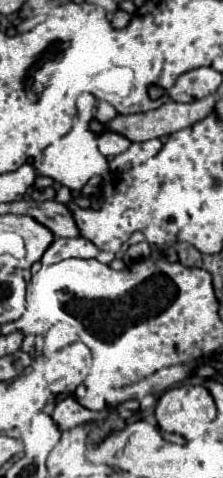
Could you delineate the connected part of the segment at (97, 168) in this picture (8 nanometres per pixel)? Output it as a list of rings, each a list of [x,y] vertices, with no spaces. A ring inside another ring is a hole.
[[[82,93],[76,101],[76,109],[78,109],[78,115],[76,115],[76,121],[74,121],[74,127],[70,129],[70,133],[66,133],[62,137],[62,141],[58,143],[52,143],[48,147],[48,151],[52,153],[48,159],[46,155],[44,157],[38,157],[34,159],[32,163],[28,163],[26,167],[30,167],[30,173],[34,177],[38,175],[54,175],[54,171],[58,173],[58,183],[66,185],[70,191],[80,191],[90,177],[94,175],[106,175],[110,171],[108,167],[108,159],[98,151],[98,145],[96,145],[96,135],[90,131],[90,121],[94,119],[94,105],[96,105],[96,97],[92,93]]]

